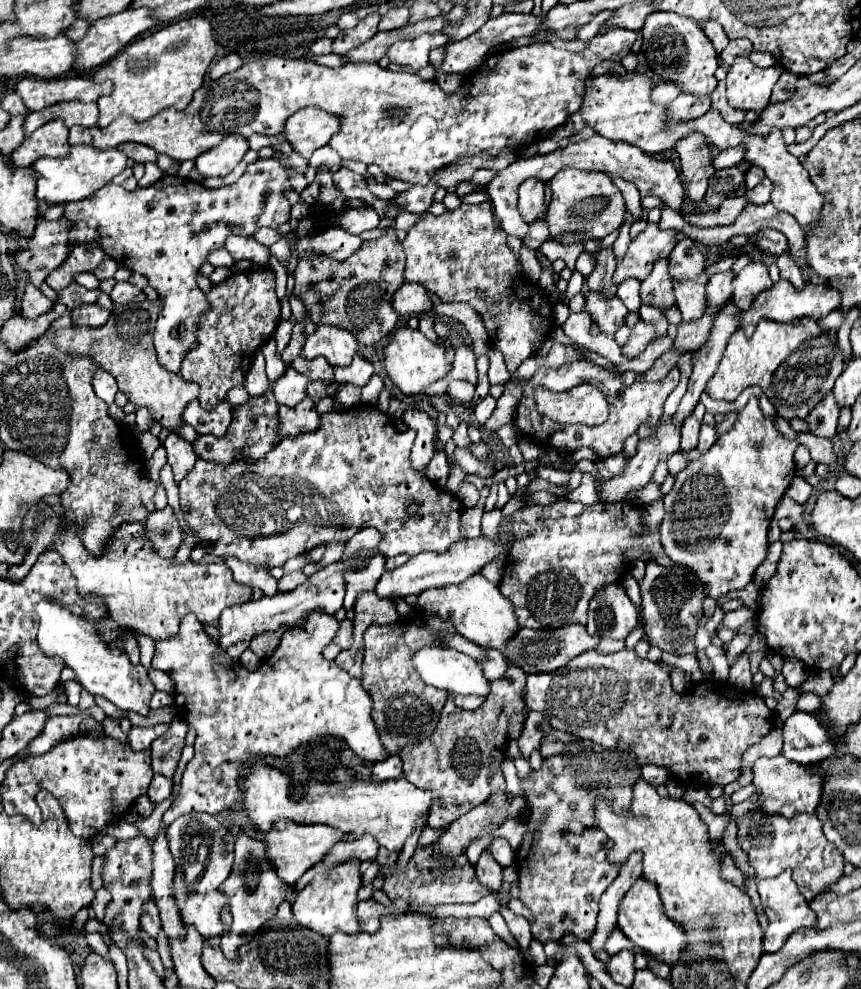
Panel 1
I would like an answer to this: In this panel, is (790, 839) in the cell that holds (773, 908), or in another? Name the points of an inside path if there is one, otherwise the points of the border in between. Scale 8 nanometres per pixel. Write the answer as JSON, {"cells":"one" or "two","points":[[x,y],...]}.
{"cells":"two","points":[[758,880],[776,877],[787,869],[791,869],[792,880],[797,884],[802,896],[809,901]]}

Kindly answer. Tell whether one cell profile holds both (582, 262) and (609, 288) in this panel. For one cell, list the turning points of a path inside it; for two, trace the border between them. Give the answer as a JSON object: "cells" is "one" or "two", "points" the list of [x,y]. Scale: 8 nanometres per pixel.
{"cells":"two","points":[[585,279],[588,278],[590,274],[592,274],[594,268],[596,267],[596,264],[598,262],[598,258],[596,256]]}

